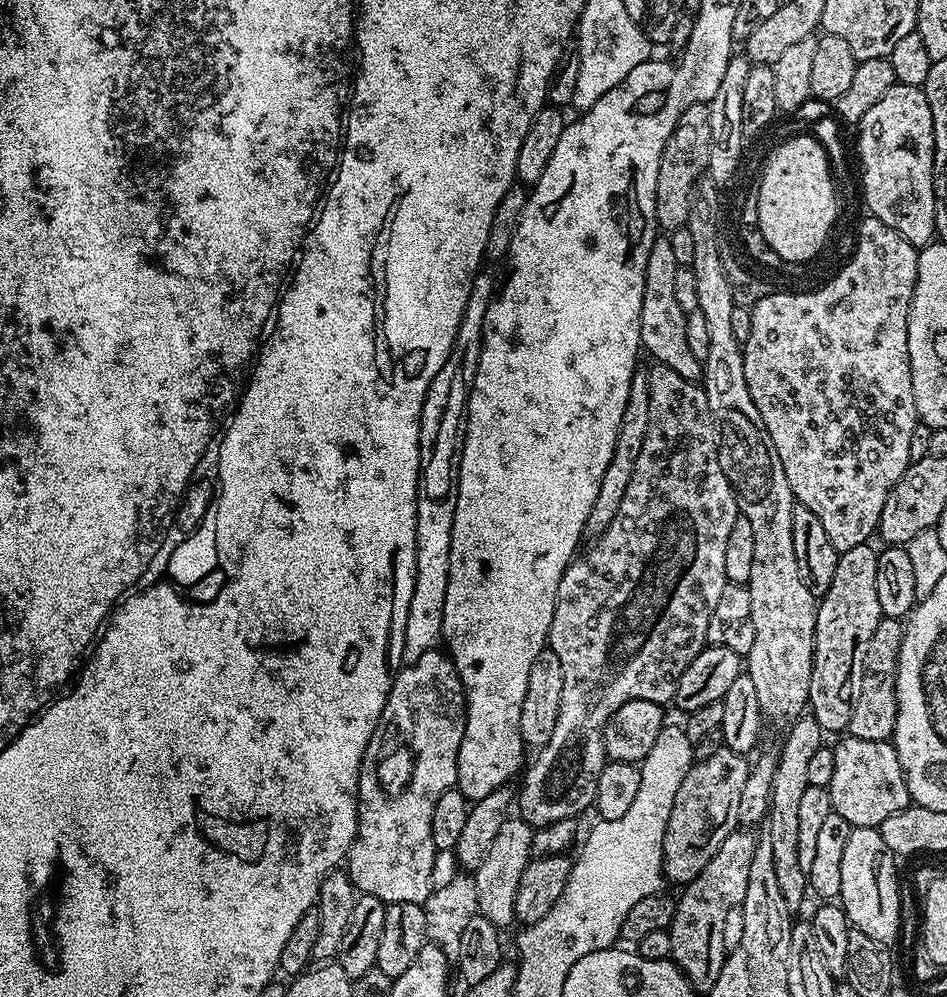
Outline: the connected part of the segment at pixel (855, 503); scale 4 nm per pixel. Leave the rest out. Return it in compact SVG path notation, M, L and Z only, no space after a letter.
M868 214L865 217L860 224L856 253L849 258L848 265L829 284L824 284L813 292L769 291L766 298L762 298L751 308L750 336L742 344L746 386L750 390L750 398L754 398L754 406L758 406L758 414L762 414L762 422L766 422L766 430L778 450L778 458L782 458L782 470L786 470L786 482L790 482L795 503L802 504L814 510L814 514L818 514L818 522L822 522L826 538L830 538L839 553L859 544L867 544L873 539L871 536L874 536L880 526L882 506L886 506L890 490L909 466L910 438L918 425L908 353L908 311L913 290L916 288L918 248L876 216Z

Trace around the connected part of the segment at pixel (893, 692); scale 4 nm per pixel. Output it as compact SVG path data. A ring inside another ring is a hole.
M881 619L874 638L870 638L868 655L856 693L856 706L848 730L863 740L893 739L897 731L897 673L901 663L906 628L900 620Z

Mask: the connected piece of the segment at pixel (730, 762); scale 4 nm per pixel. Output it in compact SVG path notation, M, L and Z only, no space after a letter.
M721 746L710 758L693 763L686 778L682 778L664 835L664 875L669 881L677 880L677 885L683 886L698 878L706 870L706 862L718 854L718 846L736 831L738 802L748 777L748 765L741 753Z

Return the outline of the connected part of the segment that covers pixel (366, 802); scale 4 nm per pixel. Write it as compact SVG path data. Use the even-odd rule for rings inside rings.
M433 650L401 669L400 673L395 673L386 706L360 763L360 777L356 783L356 836L346 857L346 871L357 893L378 898L386 906L423 905L434 888L432 871L436 868L438 853L430 834L430 822L438 798L455 785L466 715L464 683L456 673L451 656Z

